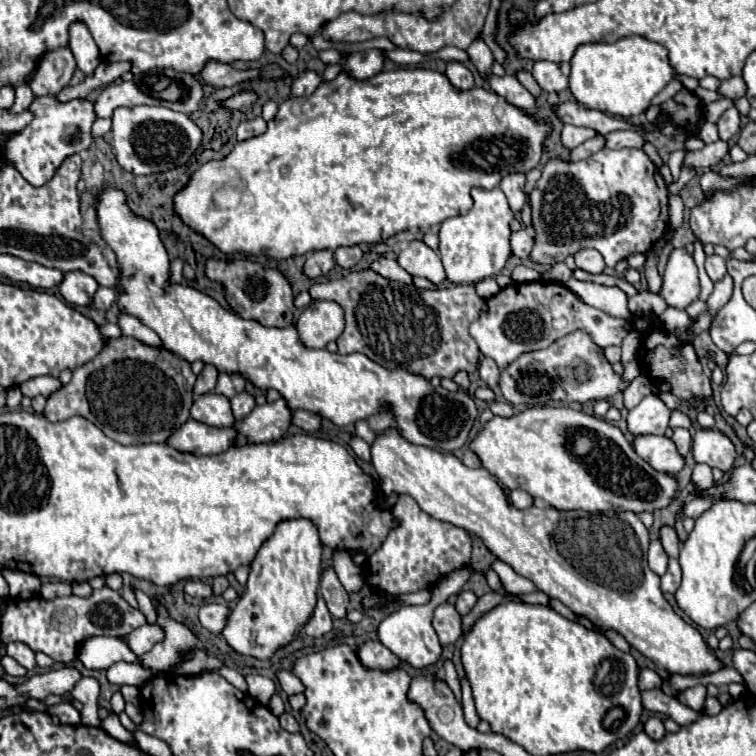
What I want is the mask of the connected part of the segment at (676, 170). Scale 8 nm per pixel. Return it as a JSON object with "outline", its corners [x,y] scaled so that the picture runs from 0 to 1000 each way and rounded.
{"outline":[[[902,197],[894,200],[890,205],[886,205],[885,208],[882,218],[889,229],[892,239],[896,239],[898,237],[902,214],[905,212],[907,202],[907,197]]]}

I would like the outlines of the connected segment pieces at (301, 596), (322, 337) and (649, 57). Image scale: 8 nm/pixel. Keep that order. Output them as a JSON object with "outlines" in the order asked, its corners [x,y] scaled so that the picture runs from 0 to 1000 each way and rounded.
{"outlines":[[[[378,687],[362,697],[362,705],[347,718],[344,729],[339,731],[331,747],[331,763],[325,771],[325,782],[304,808],[299,829],[294,832],[291,843],[315,864],[331,866],[339,872],[354,872],[362,866],[368,856],[384,851],[394,832],[407,821],[413,806],[418,800],[418,779],[423,771],[423,750],[426,745],[426,718],[421,710],[421,700],[410,687]]],[[[413,398],[392,425],[397,451],[426,462],[455,438],[455,409],[444,398]]],[[[825,49],[815,57],[767,60],[754,81],[754,120],[765,136],[807,149],[823,157],[841,155],[854,147],[860,134],[892,104],[884,67],[852,49]]]]}

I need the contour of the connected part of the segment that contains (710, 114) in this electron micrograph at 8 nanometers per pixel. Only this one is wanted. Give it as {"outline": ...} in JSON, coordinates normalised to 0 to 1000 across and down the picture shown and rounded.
{"outline":[[[952,131],[952,134],[944,134],[944,136],[934,139],[934,155],[937,155],[937,160],[947,163],[947,160],[952,157],[952,152],[955,152],[963,142],[968,142],[968,139],[971,139],[968,131]]]}

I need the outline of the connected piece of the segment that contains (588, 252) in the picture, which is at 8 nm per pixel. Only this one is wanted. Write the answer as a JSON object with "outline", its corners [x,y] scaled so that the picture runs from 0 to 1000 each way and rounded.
{"outline":[[[767,329],[762,337],[762,351],[778,361],[796,361],[802,348],[796,343],[796,337],[788,329]]]}

